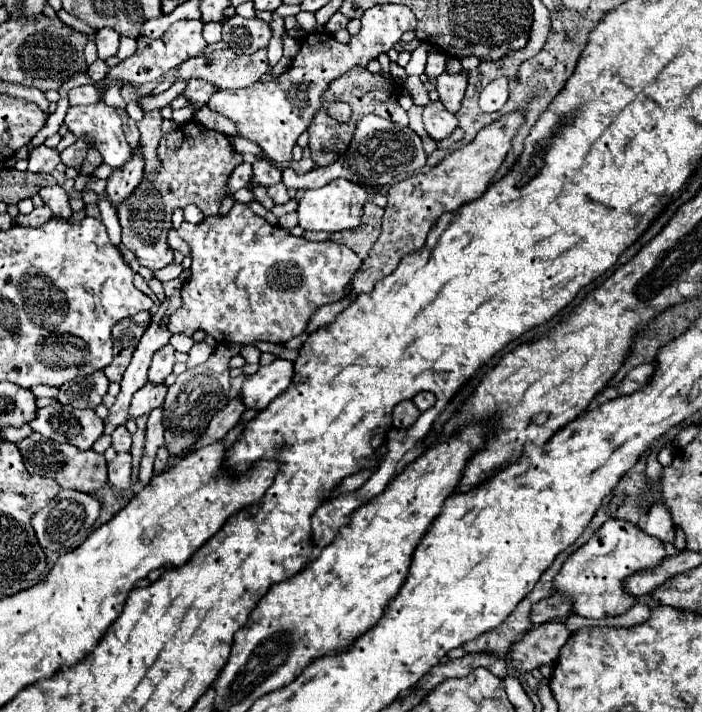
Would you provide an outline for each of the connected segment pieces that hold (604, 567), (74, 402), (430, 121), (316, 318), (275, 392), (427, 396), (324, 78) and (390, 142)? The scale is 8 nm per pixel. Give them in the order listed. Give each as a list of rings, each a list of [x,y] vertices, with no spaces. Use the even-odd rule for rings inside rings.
[[[608,519],[590,543],[574,551],[554,577],[552,591],[570,599],[572,611],[588,619],[604,619],[626,613],[636,605],[636,597],[626,591],[626,579],[638,571],[654,569],[666,559],[664,541],[648,535],[638,525],[624,519]]]
[[[94,371],[86,377],[64,383],[58,401],[76,409],[96,409],[102,403],[102,397],[108,393],[108,379],[104,371]]]
[[[430,101],[424,107],[424,129],[434,141],[440,141],[448,137],[458,125],[458,119],[446,111],[446,107],[440,101]]]
[[[353,292],[347,294],[340,301],[325,305],[318,309],[314,315],[310,318],[308,323],[308,327],[306,328],[306,332],[309,334],[318,330],[320,327],[324,327],[324,325],[328,325],[334,321],[334,319],[339,315],[344,309],[346,309],[357,297],[357,295]]]
[[[276,359],[274,363],[260,367],[258,373],[250,375],[250,379],[242,385],[242,401],[250,409],[262,411],[272,399],[282,395],[294,377],[294,363],[286,359]]]
[[[422,391],[422,393],[418,393],[412,401],[414,401],[414,405],[416,405],[420,411],[426,411],[426,409],[430,409],[430,407],[434,405],[436,397],[434,397],[434,393],[430,393],[430,391]]]
[[[374,5],[368,11],[364,11],[360,21],[362,21],[360,33],[354,35],[346,45],[338,43],[330,33],[308,33],[306,37],[302,37],[302,47],[300,47],[298,55],[292,59],[292,65],[288,67],[288,71],[278,75],[268,85],[256,83],[254,87],[248,87],[246,91],[232,91],[232,93],[230,91],[216,91],[210,97],[208,107],[212,111],[228,117],[230,121],[234,121],[238,133],[242,137],[248,137],[250,141],[258,143],[268,153],[268,157],[272,157],[274,161],[292,161],[292,147],[296,145],[300,133],[308,129],[308,125],[310,125],[310,121],[312,121],[312,117],[320,105],[320,95],[330,85],[330,81],[344,75],[354,65],[368,65],[370,59],[378,57],[384,51],[390,51],[406,31],[416,29],[416,15],[412,13],[410,7],[404,7],[404,5]]]
[[[364,115],[356,125],[354,139],[344,159],[338,159],[328,167],[316,167],[304,175],[298,175],[292,167],[286,167],[282,173],[282,183],[288,189],[312,189],[312,187],[324,187],[332,179],[344,177],[364,187],[382,187],[404,175],[412,175],[424,165],[426,165],[426,153],[422,149],[422,139],[414,135],[410,127],[398,127],[378,115]]]

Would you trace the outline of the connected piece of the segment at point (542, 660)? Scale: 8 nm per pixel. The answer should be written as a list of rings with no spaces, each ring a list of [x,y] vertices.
[[[560,621],[542,623],[530,629],[524,639],[510,651],[514,669],[532,671],[540,669],[542,665],[554,665],[568,637],[570,631]]]

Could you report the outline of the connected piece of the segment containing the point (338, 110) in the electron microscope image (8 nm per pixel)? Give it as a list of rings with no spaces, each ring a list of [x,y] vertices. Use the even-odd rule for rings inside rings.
[[[344,102],[328,105],[327,109],[329,115],[340,123],[348,122],[352,115],[350,106]]]

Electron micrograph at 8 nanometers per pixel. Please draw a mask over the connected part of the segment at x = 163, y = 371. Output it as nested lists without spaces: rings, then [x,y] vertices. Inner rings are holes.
[[[168,343],[164,345],[162,349],[158,349],[152,357],[152,365],[150,365],[150,371],[148,371],[148,379],[154,381],[154,383],[164,383],[166,375],[172,373],[172,367],[176,363],[176,357],[174,357],[174,347]]]

